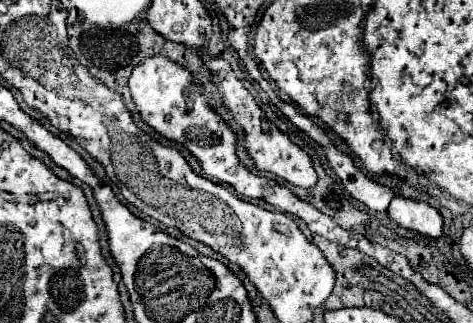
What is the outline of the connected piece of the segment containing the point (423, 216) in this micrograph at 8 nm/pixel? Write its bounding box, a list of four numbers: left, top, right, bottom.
[388,196,442,238]

